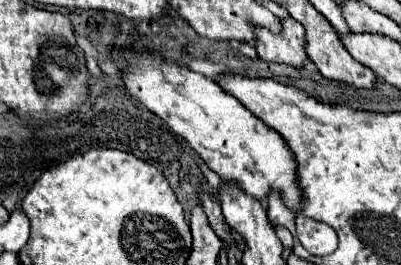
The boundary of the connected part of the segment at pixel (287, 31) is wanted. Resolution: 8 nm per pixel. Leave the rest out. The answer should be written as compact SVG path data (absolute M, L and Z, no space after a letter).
M291 16L281 18L281 32L273 34L267 28L255 28L255 50L261 60L289 64L301 68L307 60L305 54L305 30Z

